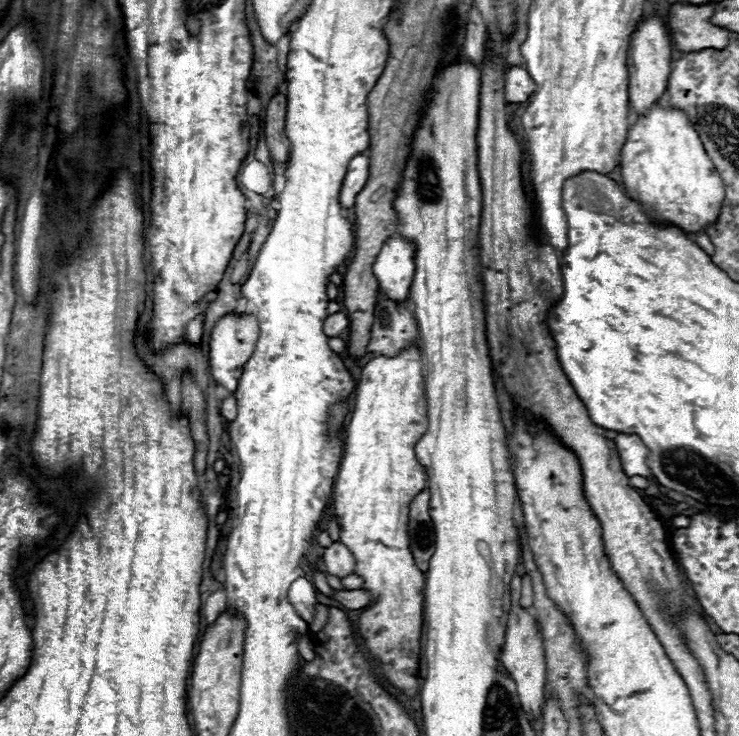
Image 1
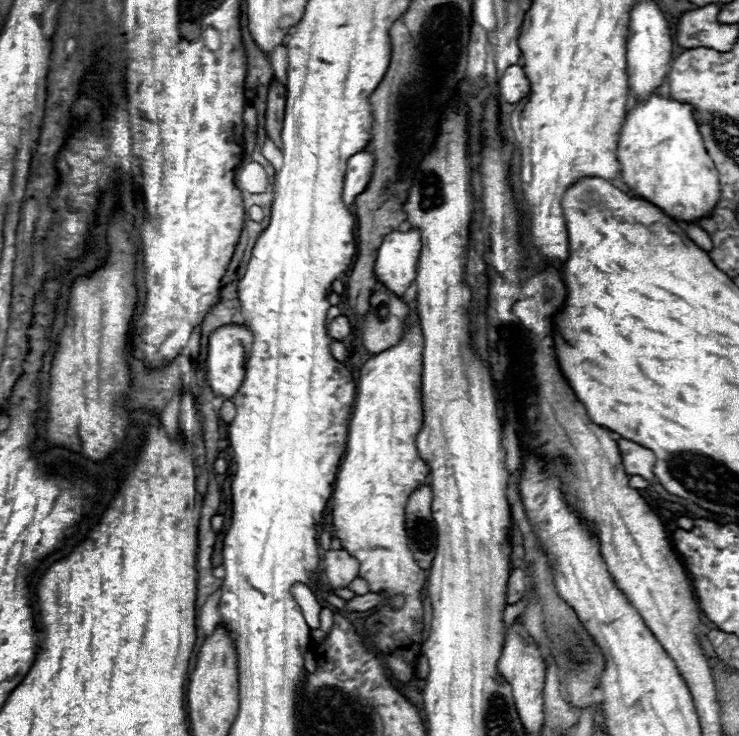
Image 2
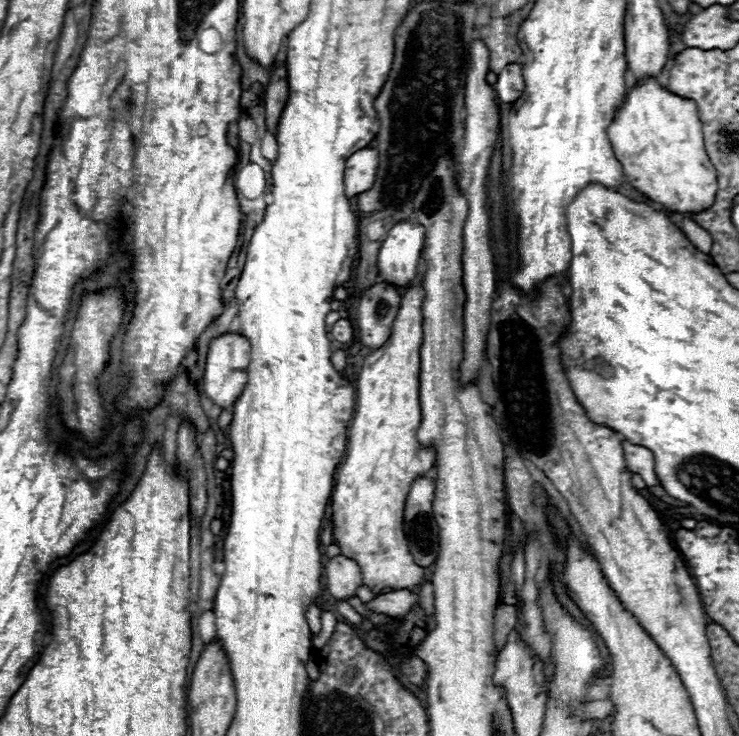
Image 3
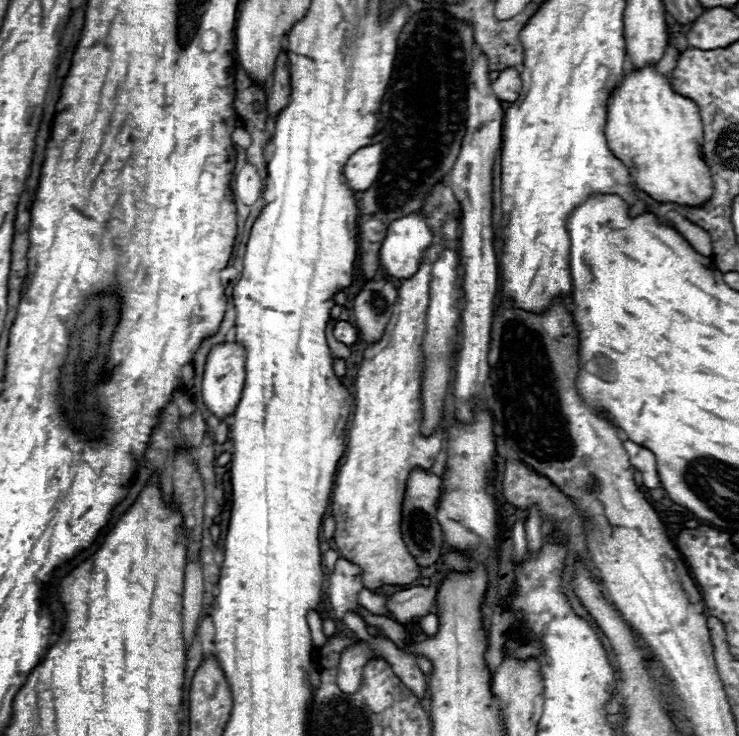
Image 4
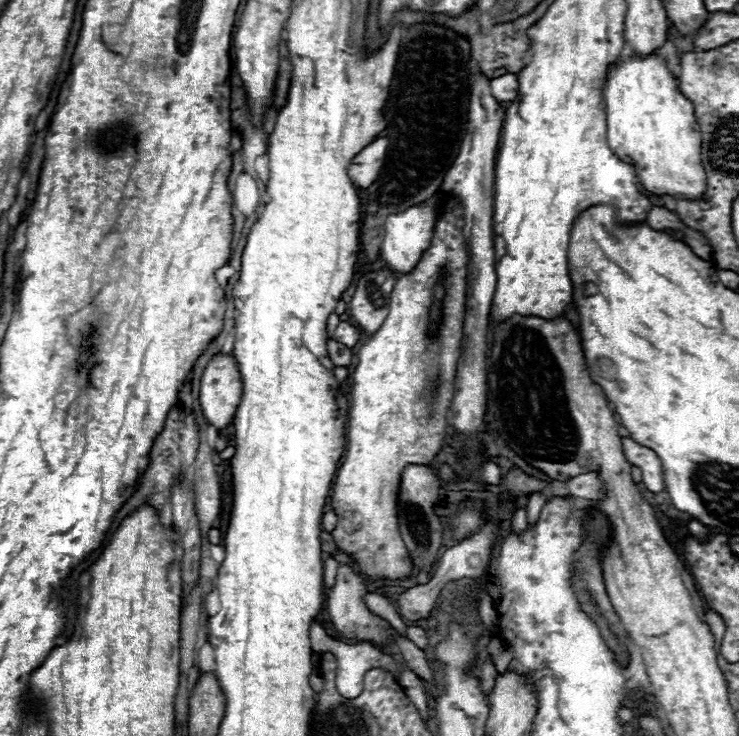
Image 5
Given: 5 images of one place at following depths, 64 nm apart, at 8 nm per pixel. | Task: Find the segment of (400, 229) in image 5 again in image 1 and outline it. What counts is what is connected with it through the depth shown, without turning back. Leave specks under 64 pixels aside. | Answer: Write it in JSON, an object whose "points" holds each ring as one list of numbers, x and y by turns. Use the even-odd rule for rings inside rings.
{"points":[[390,236,380,248,374,262,374,276,390,300,402,302,408,296,414,278,414,252,416,244,400,236]]}

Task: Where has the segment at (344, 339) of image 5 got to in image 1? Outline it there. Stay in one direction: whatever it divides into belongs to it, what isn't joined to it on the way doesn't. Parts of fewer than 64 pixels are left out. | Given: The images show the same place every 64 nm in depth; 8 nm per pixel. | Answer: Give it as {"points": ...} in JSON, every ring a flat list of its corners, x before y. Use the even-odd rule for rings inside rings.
{"points":[[336,312,336,314,326,318,326,324,324,324,326,336,340,336,346,328,348,328,348,316,346,314]]}

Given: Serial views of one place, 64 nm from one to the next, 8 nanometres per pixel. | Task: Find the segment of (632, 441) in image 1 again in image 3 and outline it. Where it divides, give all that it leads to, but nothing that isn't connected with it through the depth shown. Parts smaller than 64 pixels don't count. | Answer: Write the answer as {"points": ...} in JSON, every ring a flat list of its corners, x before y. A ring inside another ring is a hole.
{"points":[[622,442,624,448,624,456,626,456,626,464,632,472,640,474,646,482,646,486,658,486,660,480,654,472,654,454,648,448,638,448,638,444,630,444,630,442]]}

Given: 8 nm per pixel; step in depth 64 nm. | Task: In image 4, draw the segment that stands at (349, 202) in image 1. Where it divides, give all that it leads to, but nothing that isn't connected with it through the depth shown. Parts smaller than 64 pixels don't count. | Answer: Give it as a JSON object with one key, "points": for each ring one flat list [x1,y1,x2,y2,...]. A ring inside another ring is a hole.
{"points":[[378,142,372,146,360,148,354,156,350,156,350,160,346,162,344,174,352,190,366,190,370,188,370,184,376,182,378,172,380,172,382,150,384,146]]}

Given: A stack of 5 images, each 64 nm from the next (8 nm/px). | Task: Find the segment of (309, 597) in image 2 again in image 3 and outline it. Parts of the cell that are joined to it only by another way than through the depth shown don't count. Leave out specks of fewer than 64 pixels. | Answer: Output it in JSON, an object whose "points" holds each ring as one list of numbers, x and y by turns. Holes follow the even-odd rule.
{"points":[[312,604,308,610,306,610,306,622,310,626,310,630,318,636,320,634,320,608,316,604]]}

